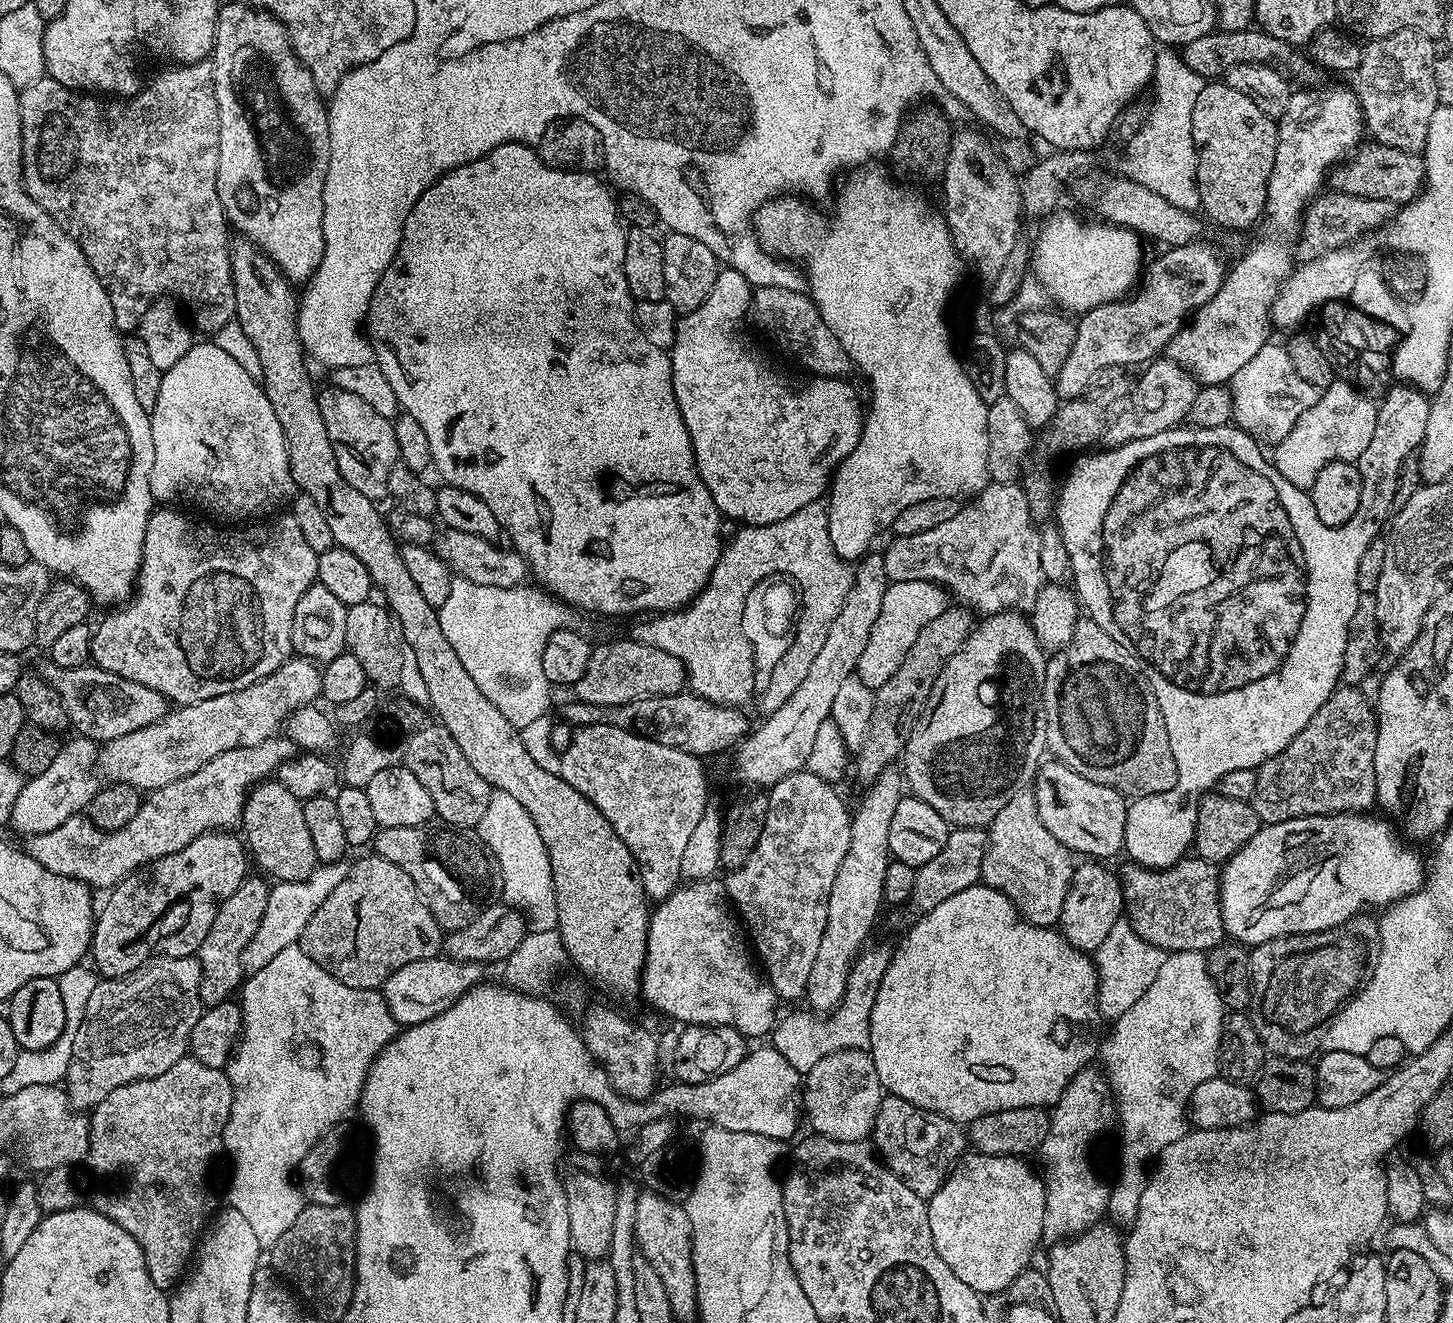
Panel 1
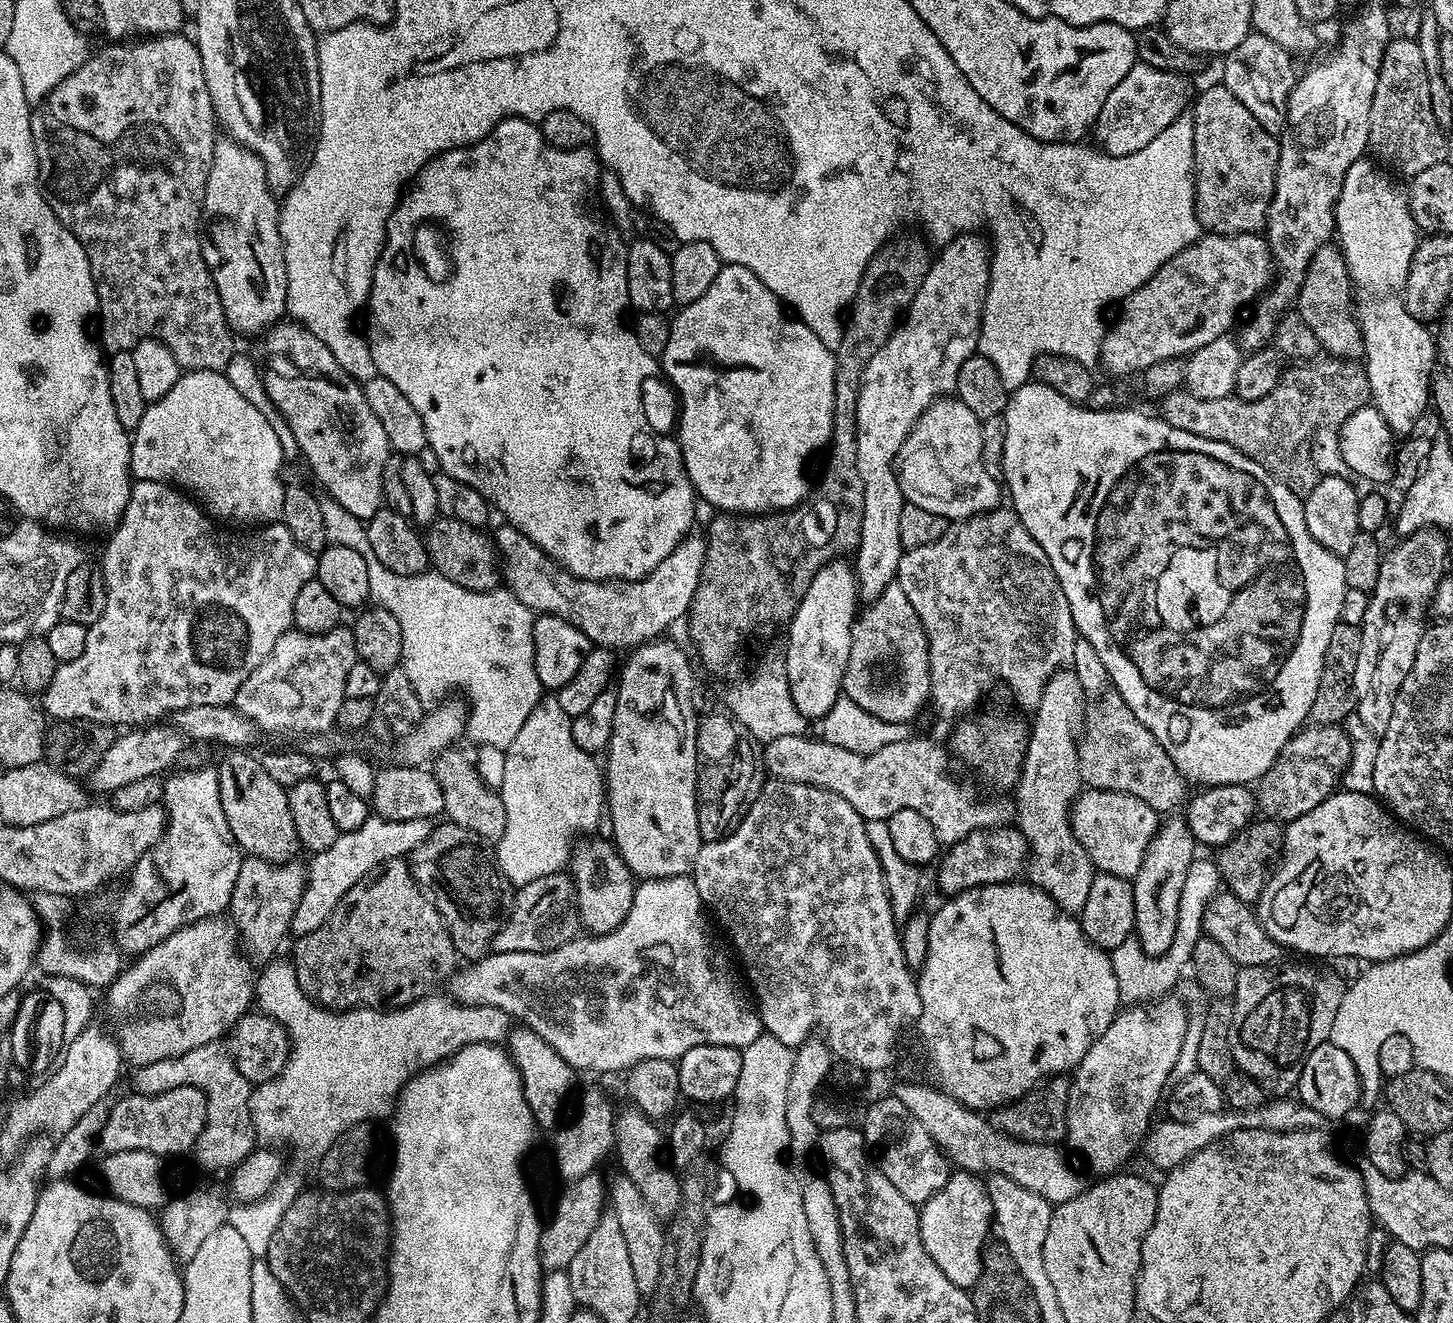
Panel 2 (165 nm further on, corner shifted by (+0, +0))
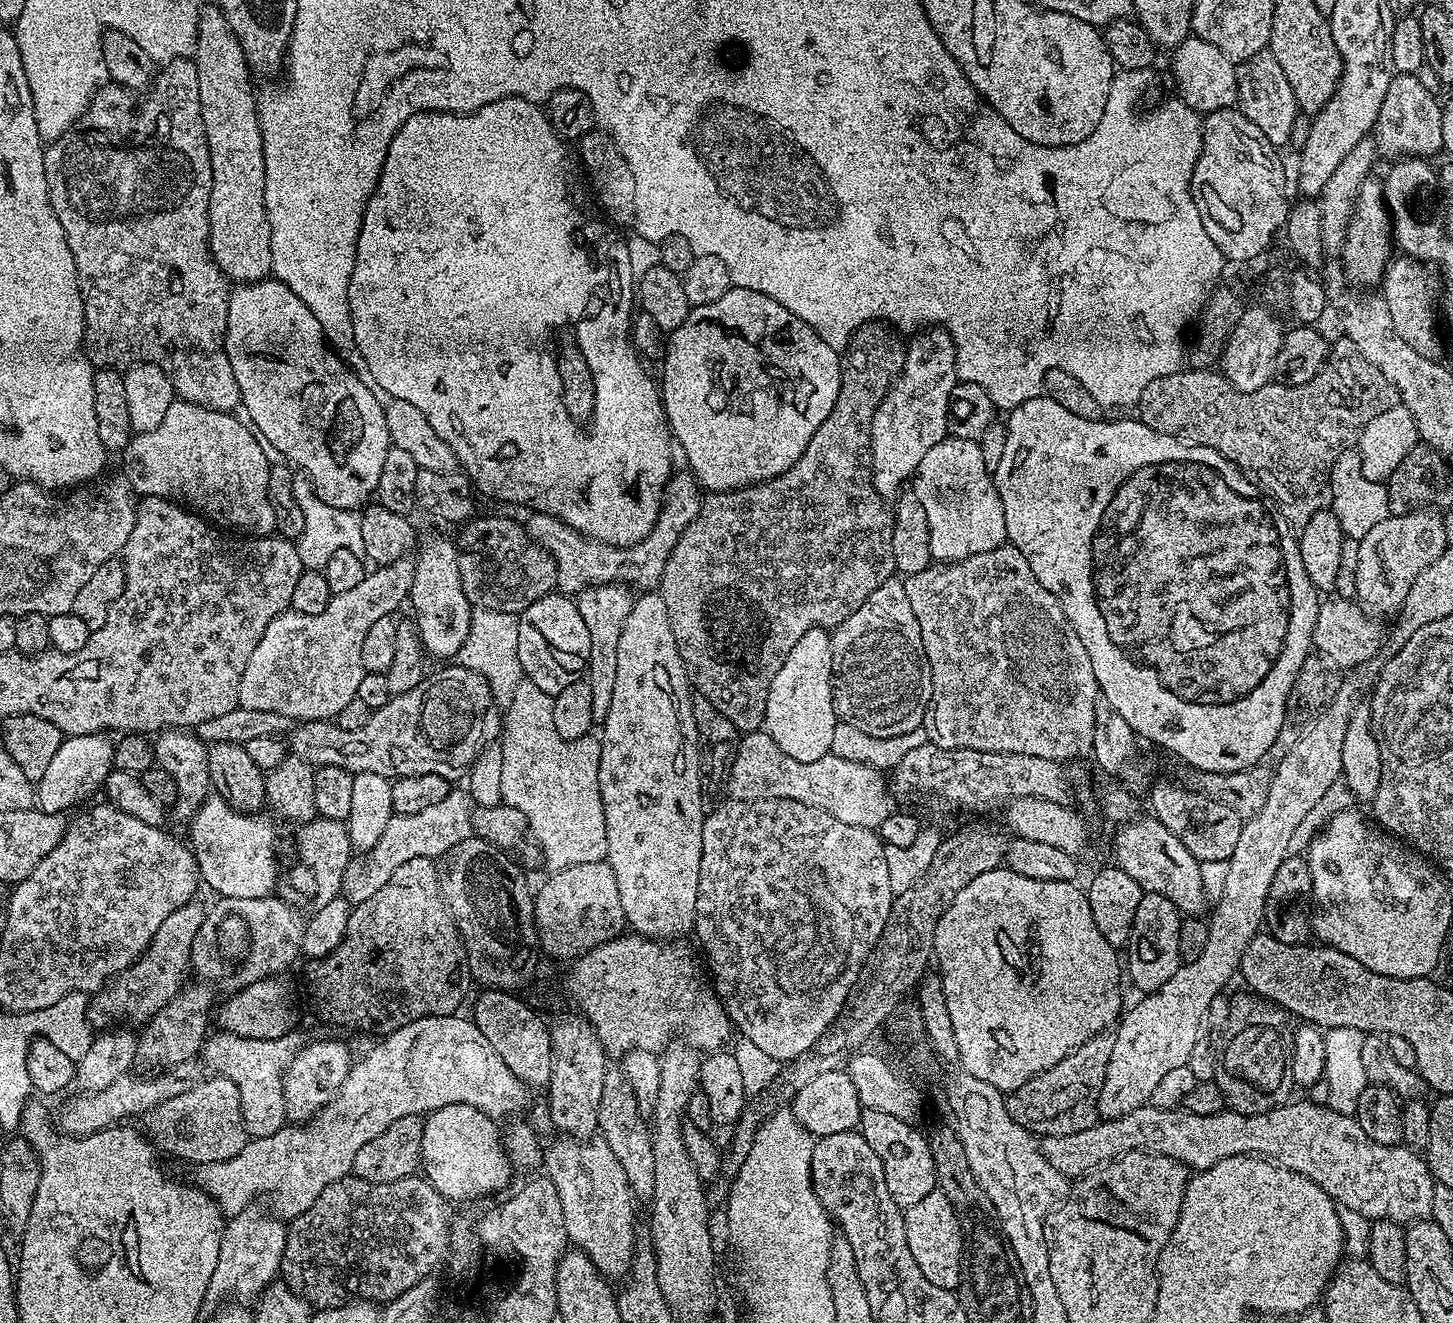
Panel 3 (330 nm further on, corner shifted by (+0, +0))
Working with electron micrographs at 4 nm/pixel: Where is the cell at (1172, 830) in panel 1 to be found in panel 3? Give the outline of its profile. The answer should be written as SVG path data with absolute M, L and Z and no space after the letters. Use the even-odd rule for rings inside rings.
M1145 892L1142 902L1138 902L1138 910L1134 913L1134 926L1130 930L1130 938L1126 945L1128 960L1126 956L1126 976L1132 979L1132 984L1136 988L1141 988L1141 993L1151 994L1158 992L1160 987L1179 970L1182 963L1180 958L1180 926L1182 923L1182 913L1162 894Z

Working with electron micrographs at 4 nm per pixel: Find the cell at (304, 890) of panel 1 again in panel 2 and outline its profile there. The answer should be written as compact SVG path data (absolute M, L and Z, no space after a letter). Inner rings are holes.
M369 815L366 822L353 832L342 832L340 837L330 846L330 850L322 850L307 861L308 884L304 887L302 898L298 902L298 910L294 910L294 918L290 929L293 937L299 938L318 930L326 918L342 902L344 895L370 870L374 870L387 860L399 860L407 857L432 833L432 820L411 820L410 822L390 822L380 816Z

